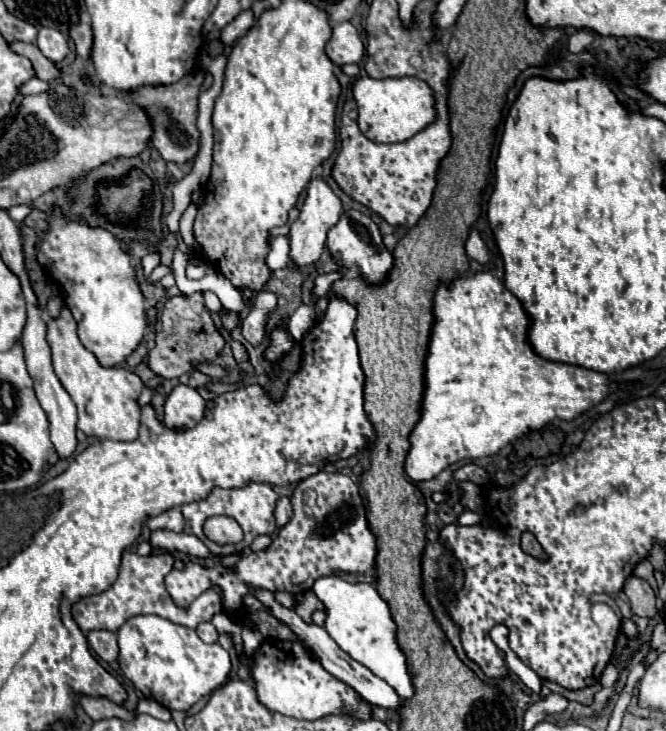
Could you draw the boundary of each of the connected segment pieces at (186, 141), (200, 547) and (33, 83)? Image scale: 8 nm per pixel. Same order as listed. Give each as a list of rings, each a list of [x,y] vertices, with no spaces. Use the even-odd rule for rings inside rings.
[[[194,73],[194,75],[186,75],[184,79],[168,87],[140,87],[138,91],[130,93],[130,97],[142,109],[146,109],[154,127],[152,145],[160,151],[160,155],[166,161],[184,163],[196,157],[198,153],[200,133],[196,129],[196,111],[198,111],[198,93],[200,93],[202,81],[204,81],[204,73]]]
[[[154,531],[150,537],[150,545],[166,551],[182,551],[192,557],[210,557],[210,551],[206,549],[206,545],[196,535],[188,535],[188,533]]]
[[[28,79],[24,85],[20,85],[20,93],[22,95],[30,95],[30,93],[42,93],[42,91],[46,91],[46,89],[50,89],[50,85],[46,83],[46,81],[40,81],[40,79]]]

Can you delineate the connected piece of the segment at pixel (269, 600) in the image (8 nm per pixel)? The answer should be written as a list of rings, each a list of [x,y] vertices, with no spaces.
[[[256,591],[254,595],[256,595],[256,599],[260,599],[266,607],[270,607],[270,613],[272,613],[276,619],[284,621],[284,623],[306,643],[306,647],[318,657],[318,661],[322,663],[322,667],[324,667],[330,675],[334,675],[334,677],[340,679],[342,683],[350,685],[362,699],[366,699],[368,703],[378,705],[378,707],[386,707],[386,709],[396,709],[396,707],[402,703],[400,697],[396,695],[396,691],[394,691],[386,681],[382,681],[380,677],[376,677],[368,667],[362,667],[362,663],[350,659],[350,655],[346,655],[346,653],[330,639],[330,635],[328,635],[322,627],[318,627],[318,625],[314,625],[314,623],[312,623],[312,625],[304,623],[294,611],[290,611],[290,609],[282,607],[280,603],[276,603],[276,601],[274,601],[274,595],[272,595],[270,591]]]

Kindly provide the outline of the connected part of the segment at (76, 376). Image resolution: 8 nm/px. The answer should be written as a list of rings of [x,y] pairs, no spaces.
[[[66,307],[62,309],[58,319],[48,319],[46,339],[52,349],[54,373],[78,407],[78,429],[88,437],[134,441],[140,427],[138,397],[144,387],[142,379],[134,371],[124,367],[102,367],[98,359],[80,343],[76,323]]]

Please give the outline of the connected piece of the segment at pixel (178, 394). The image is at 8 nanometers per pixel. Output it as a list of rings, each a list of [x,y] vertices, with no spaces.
[[[176,385],[166,399],[164,407],[164,423],[170,429],[190,429],[204,415],[204,399],[202,395],[188,385]]]

